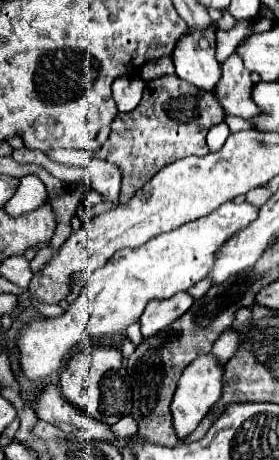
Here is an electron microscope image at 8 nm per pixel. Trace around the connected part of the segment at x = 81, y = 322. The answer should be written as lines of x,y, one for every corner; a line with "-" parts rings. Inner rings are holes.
228,201
210,215
190,221
168,235
158,235
142,247
116,251
104,267
96,269
90,279
84,281
76,301
60,317
30,319
20,329
16,345
24,375
32,383
46,385
48,379
58,373
64,357
74,349
74,345
91,341
106,345
113,335
125,333
132,323
140,319
150,299
170,299
172,295
202,281
214,265
214,251
238,229
252,223
256,215
258,209
254,205
246,201

